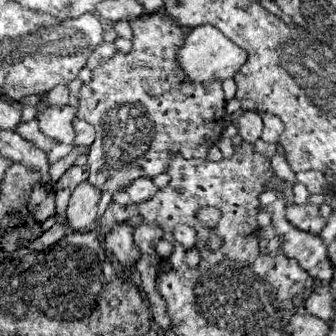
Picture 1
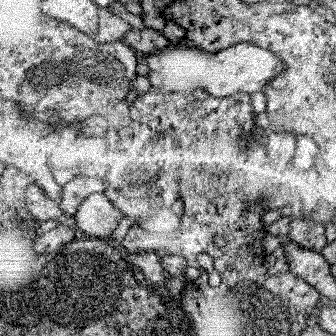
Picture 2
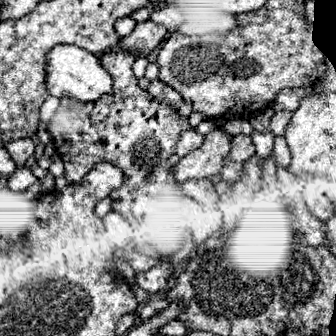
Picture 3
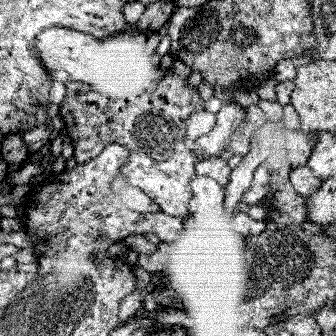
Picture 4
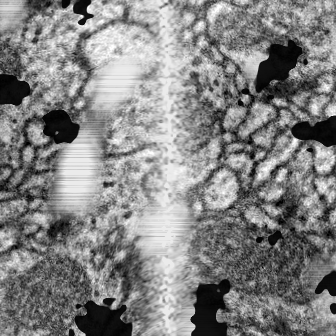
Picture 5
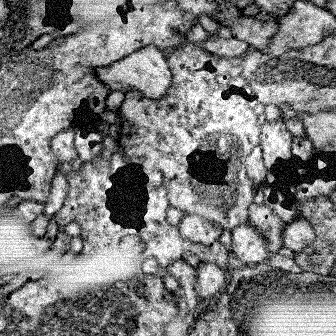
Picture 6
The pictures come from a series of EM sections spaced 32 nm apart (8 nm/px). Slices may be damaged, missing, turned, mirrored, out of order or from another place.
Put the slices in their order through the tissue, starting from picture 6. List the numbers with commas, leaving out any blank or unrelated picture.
6, 1, 2, 5, 4, 3

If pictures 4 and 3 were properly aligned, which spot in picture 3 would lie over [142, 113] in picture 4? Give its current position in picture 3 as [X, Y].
[135, 135]

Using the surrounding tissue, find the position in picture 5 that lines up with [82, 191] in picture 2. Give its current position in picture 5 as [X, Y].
[238, 168]

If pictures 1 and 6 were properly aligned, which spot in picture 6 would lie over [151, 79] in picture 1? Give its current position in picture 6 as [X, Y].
[202, 111]

